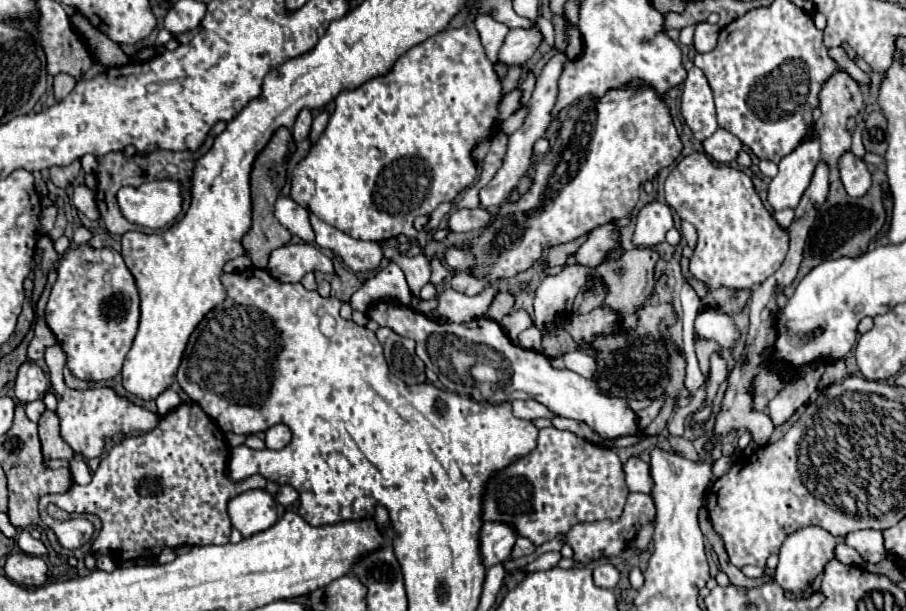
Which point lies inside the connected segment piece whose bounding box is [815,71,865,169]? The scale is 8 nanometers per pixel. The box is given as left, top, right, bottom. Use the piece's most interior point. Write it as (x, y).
(841, 98)

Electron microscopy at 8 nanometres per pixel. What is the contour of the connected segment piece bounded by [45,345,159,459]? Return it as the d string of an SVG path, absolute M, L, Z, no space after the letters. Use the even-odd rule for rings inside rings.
M57 345L49 347L45 351L45 363L49 367L49 375L51 375L51 387L55 391L55 395L59 397L59 405L57 405L57 415L61 419L61 437L71 445L71 449L79 455L83 455L85 459L91 457L99 457L103 451L103 443L105 439L111 439L117 433L131 433L131 431L149 431L155 429L155 425L159 423L159 415L133 405L131 401L119 397L113 389L109 387L99 387L99 389L87 389L87 391L75 391L69 389L63 383L63 359L61 363L55 361L55 351L61 351Z

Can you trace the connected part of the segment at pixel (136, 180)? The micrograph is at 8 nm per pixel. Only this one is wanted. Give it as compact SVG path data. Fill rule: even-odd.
M155 151L151 155L139 155L139 157L129 157L127 161L123 161L123 153L107 153L105 157L97 157L97 191L95 191L95 199L97 199L97 207L101 211L101 219L107 227L109 233L117 233L123 235L127 231L139 231L137 225L131 225L129 221L123 221L123 215L119 213L117 201L115 201L115 193L117 189L121 189L123 185L141 185L145 181L153 181L159 177L179 177L181 183L187 185L187 181L191 179L191 169L193 169L193 159L195 153L189 151L179 151L179 153L169 153L169 151Z

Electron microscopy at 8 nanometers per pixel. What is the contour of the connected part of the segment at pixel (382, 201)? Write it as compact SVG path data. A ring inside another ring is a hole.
M463 25L459 29L449 29L449 31L441 31L433 37L429 37L427 41L411 47L405 55L401 55L395 65L389 69L389 73L369 79L363 85L355 87L355 89L345 89L337 95L335 99L335 111L331 113L329 125L327 129L321 133L321 137L317 139L317 143L309 149L309 153L297 163L297 167L293 169L293 177L291 177L291 199L297 201L299 205L307 207L315 217L319 217L321 221L345 231L347 235L355 237L355 239L363 239L363 241L385 241L391 237L397 237L401 233L405 233L407 237L415 237L417 231L413 229L413 213L431 213L439 203L451 201L455 199L455 195L459 191L463 191L465 187L469 187L477 175L477 167L471 161L471 149L481 141L487 139L495 133L495 123L497 123L497 109L499 109L499 101L501 101L501 81L497 79L495 71L491 69L491 61L485 55L485 49L481 45L481 39L477 35L477 29L473 25Z

